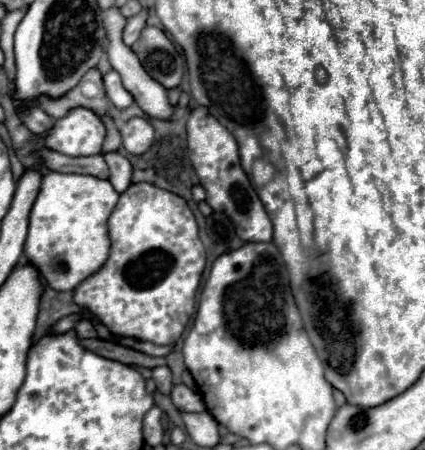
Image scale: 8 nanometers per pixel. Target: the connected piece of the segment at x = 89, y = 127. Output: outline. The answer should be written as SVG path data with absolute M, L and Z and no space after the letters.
M75 108L69 116L59 118L45 136L47 148L67 156L93 156L101 154L105 126L87 108Z

